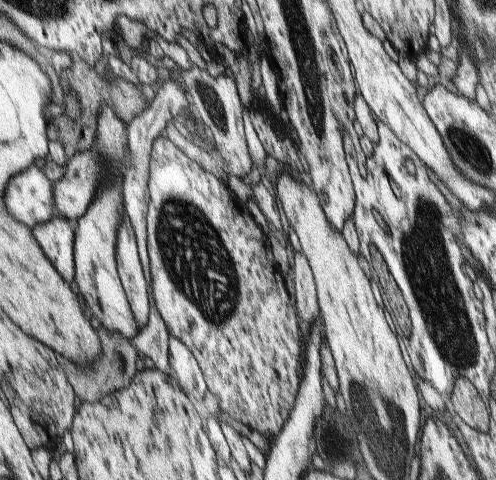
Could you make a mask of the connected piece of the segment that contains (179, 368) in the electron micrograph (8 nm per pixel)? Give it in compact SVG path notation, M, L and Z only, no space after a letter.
M173 335L169 336L169 363L181 391L193 401L203 401L208 390L203 372L187 345Z

